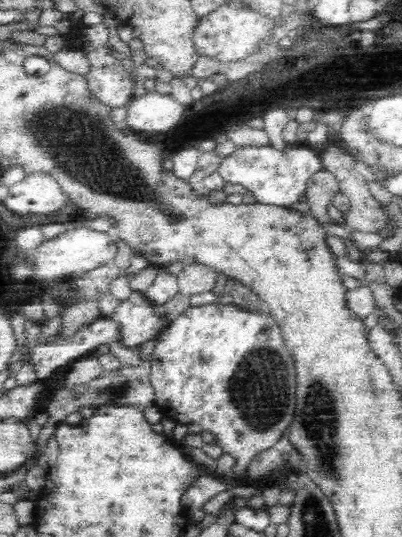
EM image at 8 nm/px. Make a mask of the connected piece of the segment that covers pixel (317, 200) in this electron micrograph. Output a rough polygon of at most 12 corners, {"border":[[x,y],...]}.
{"border":[[323,169],[311,176],[302,199],[319,222],[337,225],[327,206],[339,191]]}

